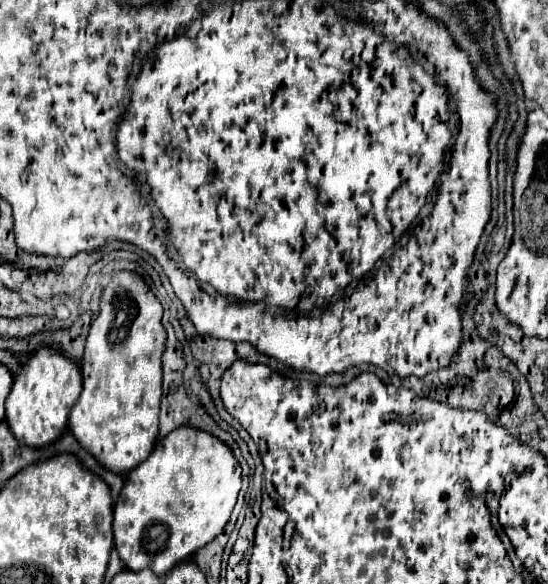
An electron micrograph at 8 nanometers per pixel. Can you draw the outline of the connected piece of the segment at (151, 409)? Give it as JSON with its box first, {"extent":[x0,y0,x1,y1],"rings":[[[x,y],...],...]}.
{"extent":[69,271,165,473],"rings":[[[115,271],[103,287],[99,301],[99,315],[95,317],[83,351],[81,375],[83,391],[69,413],[69,429],[83,449],[93,453],[107,469],[115,473],[129,473],[145,457],[149,457],[159,433],[159,405],[161,405],[161,357],[165,353],[165,329],[161,325],[163,307],[149,291],[143,277],[131,271]]]}

